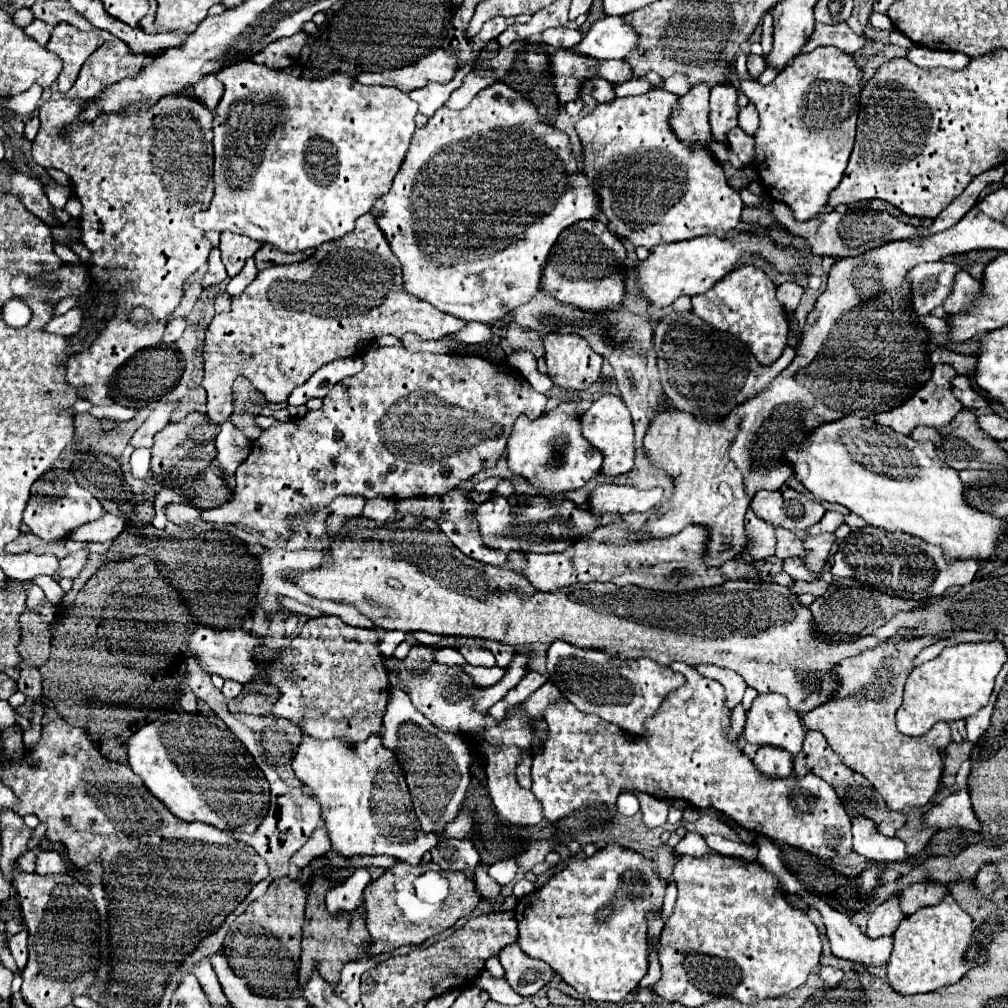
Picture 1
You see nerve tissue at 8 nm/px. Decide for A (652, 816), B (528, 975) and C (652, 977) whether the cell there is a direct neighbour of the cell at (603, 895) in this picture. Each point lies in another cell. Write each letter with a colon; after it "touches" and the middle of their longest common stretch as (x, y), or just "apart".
A: apart
B: touches (534, 957)
C: touches (647, 965)

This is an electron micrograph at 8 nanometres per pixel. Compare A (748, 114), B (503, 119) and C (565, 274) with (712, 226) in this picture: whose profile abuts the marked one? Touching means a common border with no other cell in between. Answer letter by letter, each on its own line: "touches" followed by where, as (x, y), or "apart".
A: apart
B: touches (595, 188)
C: touches (614, 233)

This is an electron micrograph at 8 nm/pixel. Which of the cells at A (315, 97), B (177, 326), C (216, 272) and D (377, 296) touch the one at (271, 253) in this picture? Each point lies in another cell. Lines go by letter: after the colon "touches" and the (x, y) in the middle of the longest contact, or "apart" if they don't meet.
A: touches (280, 249)
B: apart
C: apart
D: touches (284, 263)

